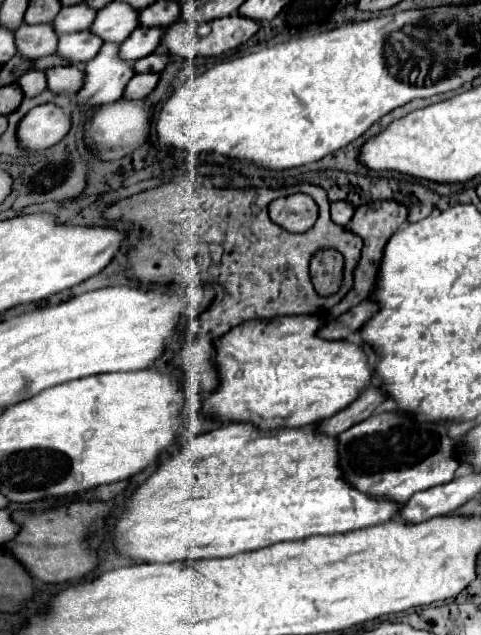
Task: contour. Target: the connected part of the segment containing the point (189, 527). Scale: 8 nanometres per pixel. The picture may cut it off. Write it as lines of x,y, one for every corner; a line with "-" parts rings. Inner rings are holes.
233,422
187,442
165,458
127,502
115,534
119,552
143,562
227,558
277,542
375,526
397,518
401,506
377,504
377,500
361,496
357,488
349,488
341,480
341,468
337,468
337,436
325,434
319,422
299,428
263,430
251,422

